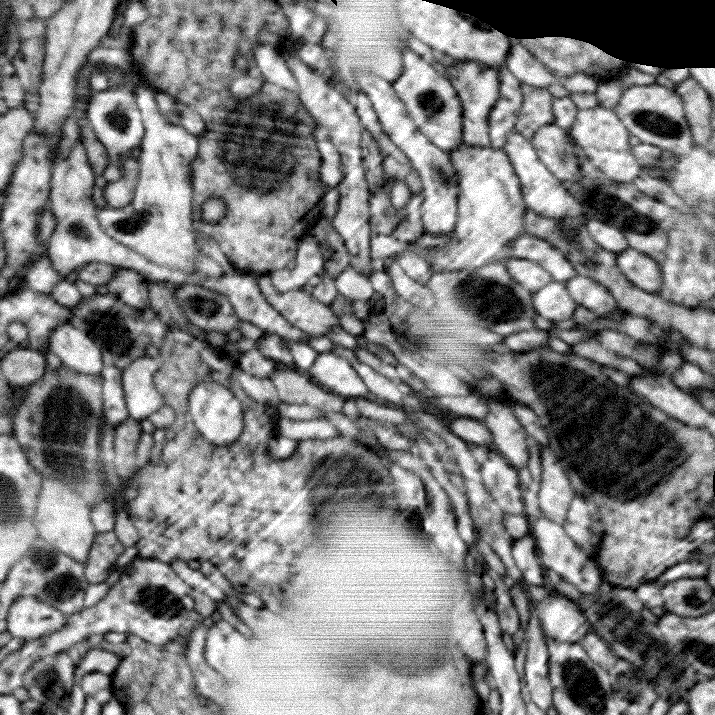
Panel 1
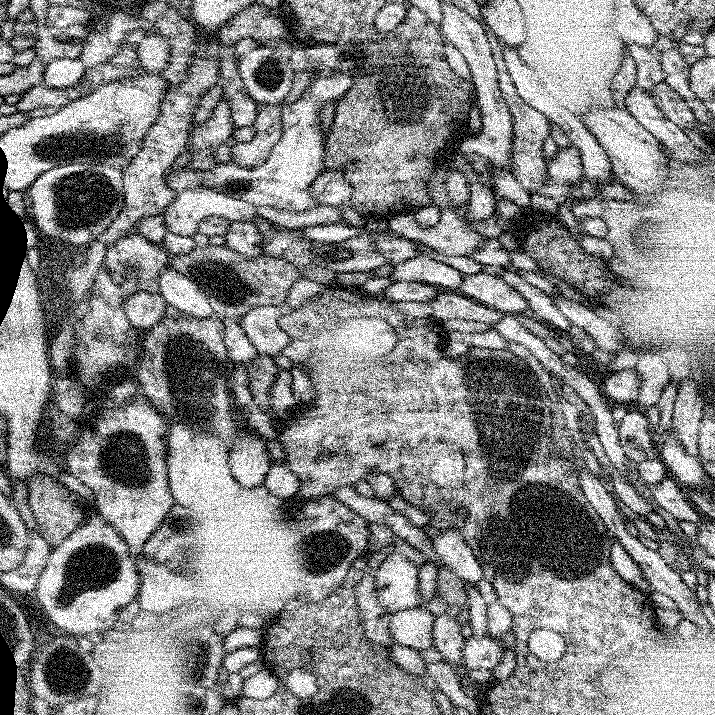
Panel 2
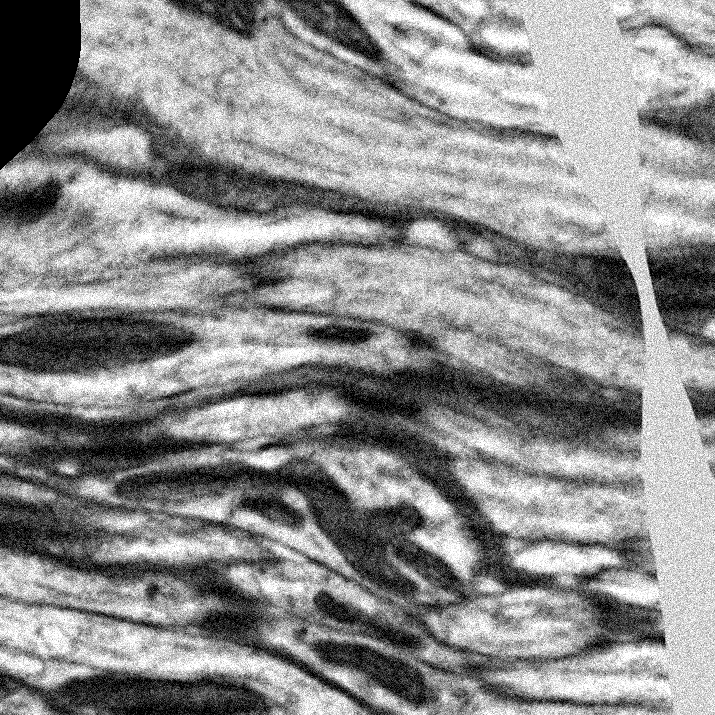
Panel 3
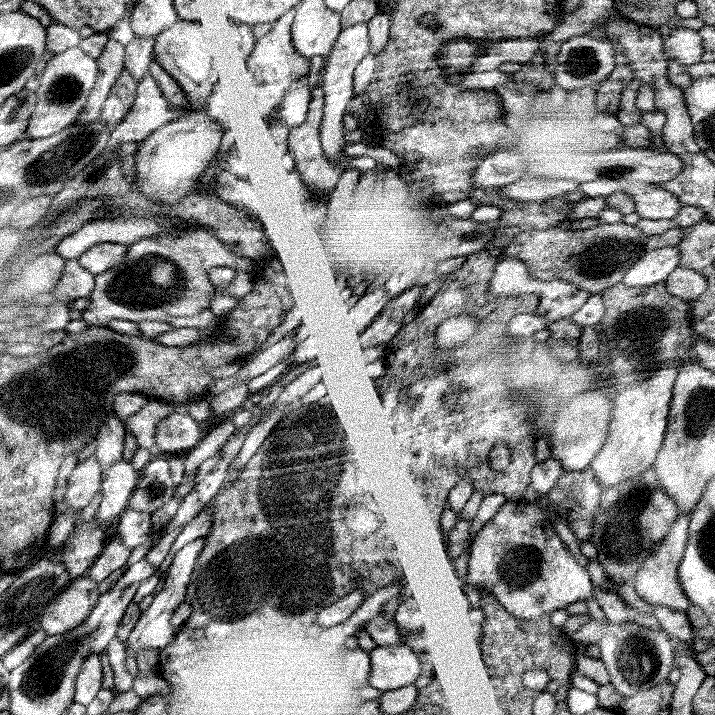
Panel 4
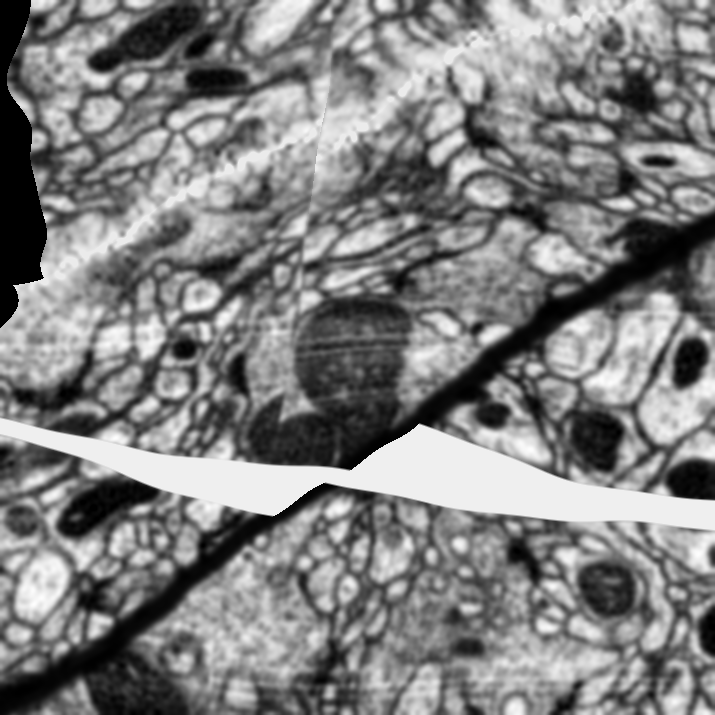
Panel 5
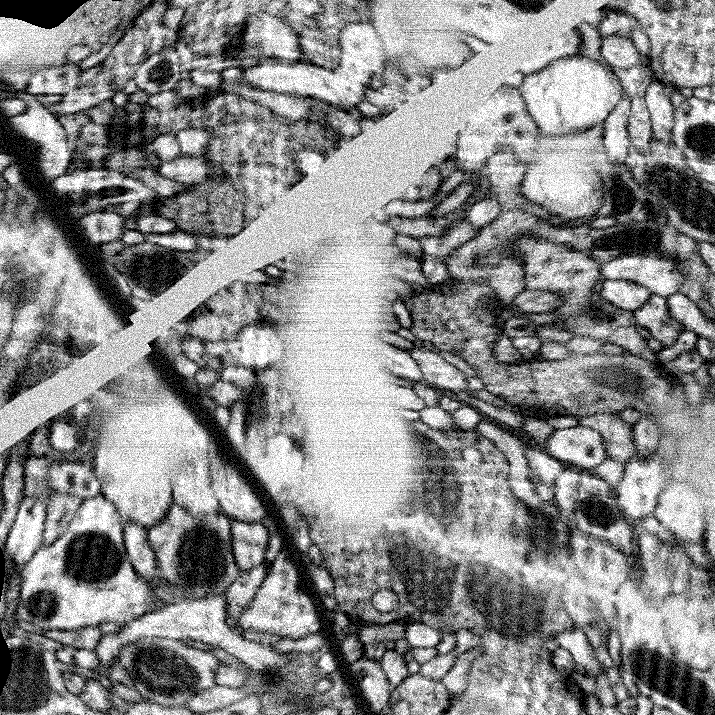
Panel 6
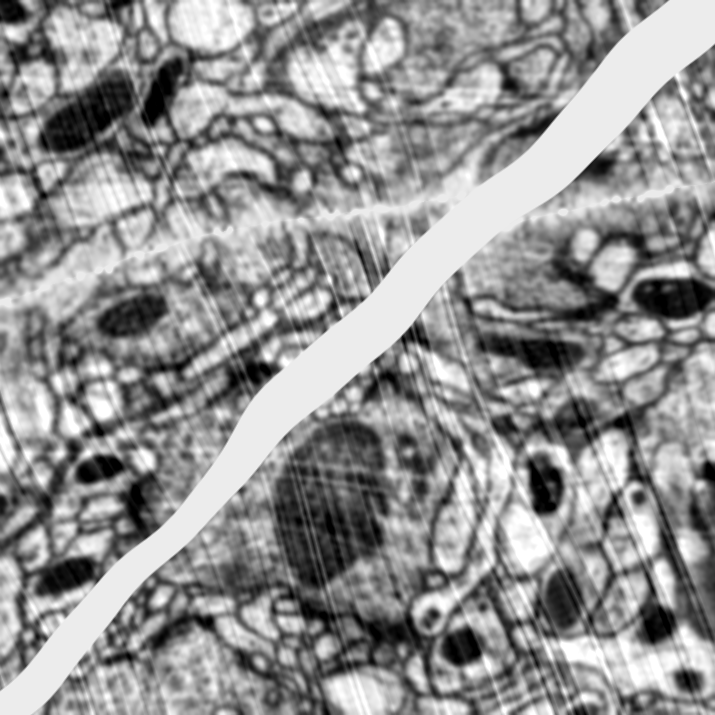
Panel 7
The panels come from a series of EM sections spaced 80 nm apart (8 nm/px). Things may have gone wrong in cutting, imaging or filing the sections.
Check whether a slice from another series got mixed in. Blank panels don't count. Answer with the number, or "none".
3

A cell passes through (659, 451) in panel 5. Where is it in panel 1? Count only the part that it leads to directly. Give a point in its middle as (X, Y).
(29, 618)

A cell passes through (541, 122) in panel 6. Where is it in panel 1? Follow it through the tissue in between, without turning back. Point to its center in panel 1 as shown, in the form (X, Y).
(478, 86)

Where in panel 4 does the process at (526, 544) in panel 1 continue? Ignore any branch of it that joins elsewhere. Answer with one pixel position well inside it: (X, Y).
(112, 557)

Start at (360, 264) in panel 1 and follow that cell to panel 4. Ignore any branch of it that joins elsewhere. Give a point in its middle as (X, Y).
(352, 44)

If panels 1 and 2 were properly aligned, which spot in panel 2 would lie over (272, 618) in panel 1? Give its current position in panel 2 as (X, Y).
(447, 531)

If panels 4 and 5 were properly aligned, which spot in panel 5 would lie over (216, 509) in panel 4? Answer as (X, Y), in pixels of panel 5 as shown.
(254, 365)

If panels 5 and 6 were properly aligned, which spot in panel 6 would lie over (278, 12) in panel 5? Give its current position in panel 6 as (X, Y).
(576, 186)

